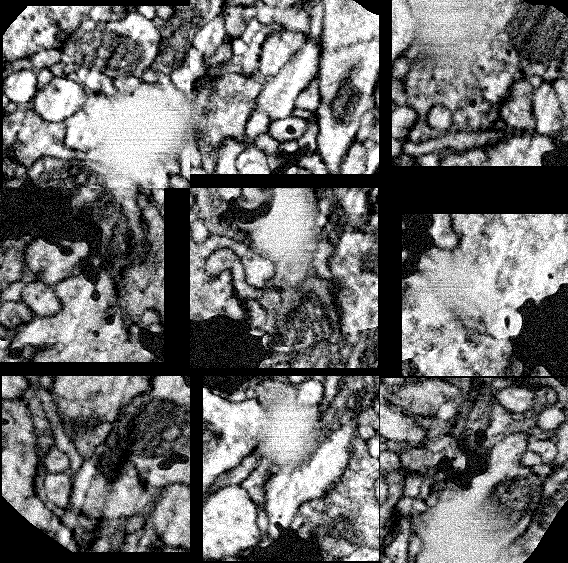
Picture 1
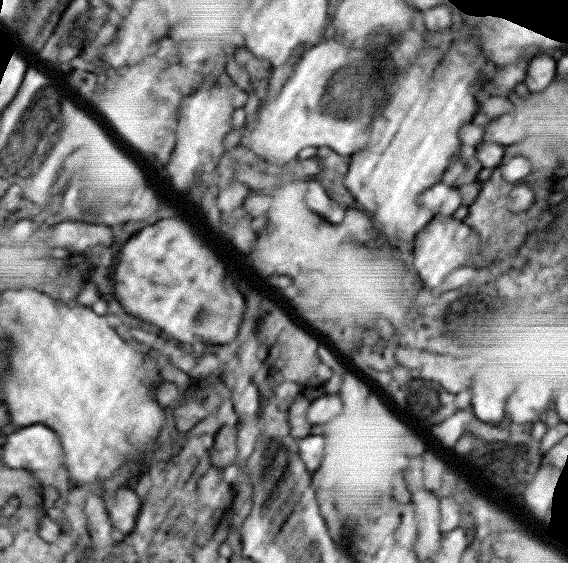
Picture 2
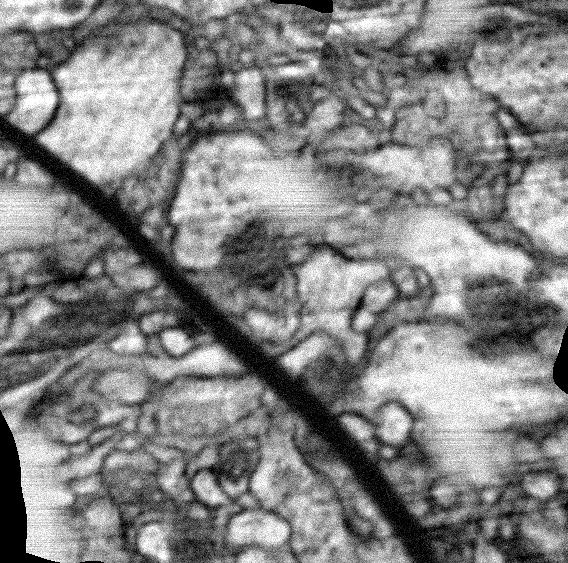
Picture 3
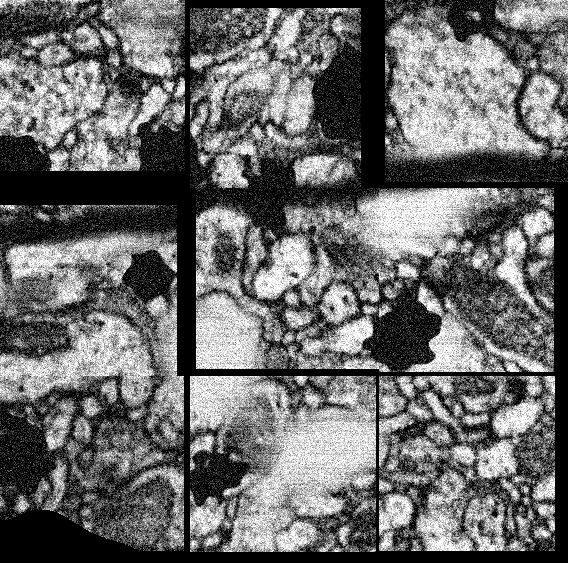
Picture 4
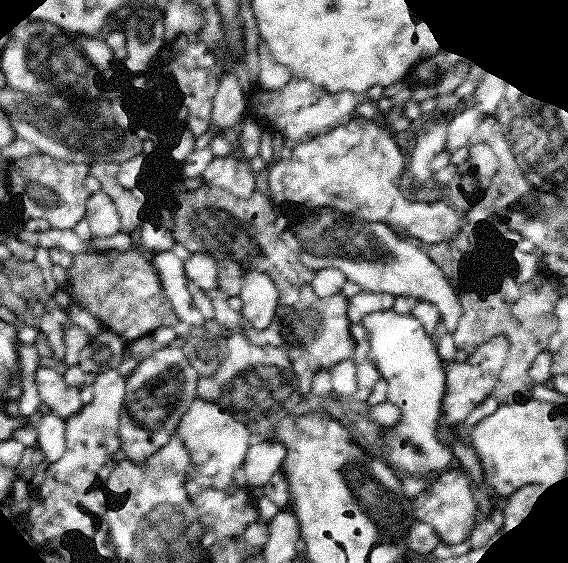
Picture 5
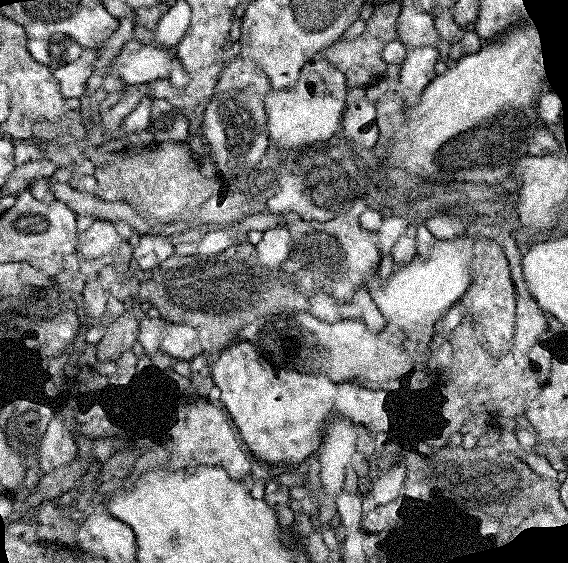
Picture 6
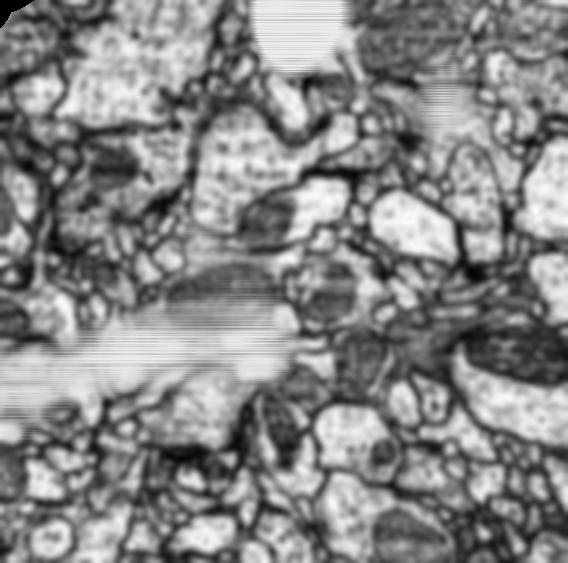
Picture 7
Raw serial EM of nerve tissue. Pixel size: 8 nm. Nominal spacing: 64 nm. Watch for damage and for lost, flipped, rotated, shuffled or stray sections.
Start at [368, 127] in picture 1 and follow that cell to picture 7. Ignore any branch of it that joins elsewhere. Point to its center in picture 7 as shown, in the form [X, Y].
[144, 269]

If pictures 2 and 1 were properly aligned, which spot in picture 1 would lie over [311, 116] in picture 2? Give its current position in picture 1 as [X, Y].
[218, 429]

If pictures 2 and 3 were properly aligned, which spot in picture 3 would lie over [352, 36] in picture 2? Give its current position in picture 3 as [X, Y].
[548, 288]

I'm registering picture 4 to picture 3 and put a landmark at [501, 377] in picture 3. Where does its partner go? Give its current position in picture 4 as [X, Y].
[28, 372]

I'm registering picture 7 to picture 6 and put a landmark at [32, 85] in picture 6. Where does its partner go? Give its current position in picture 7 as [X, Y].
[103, 544]

